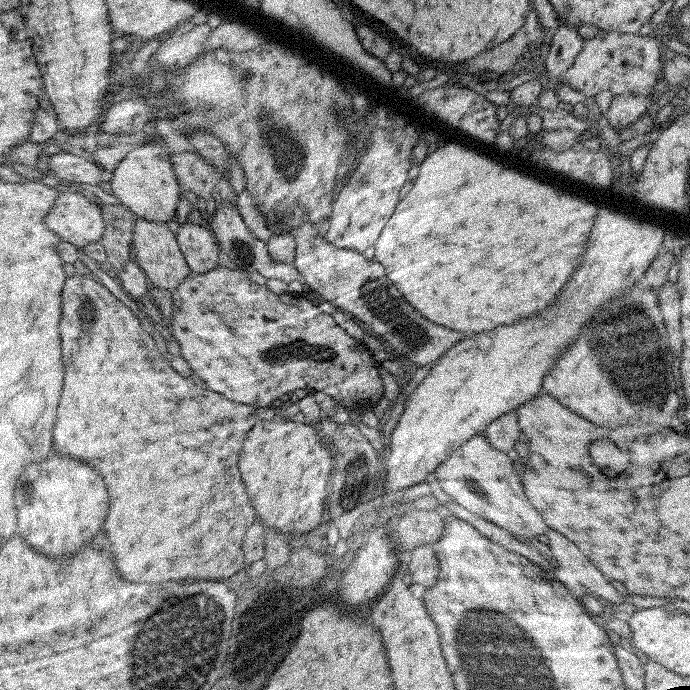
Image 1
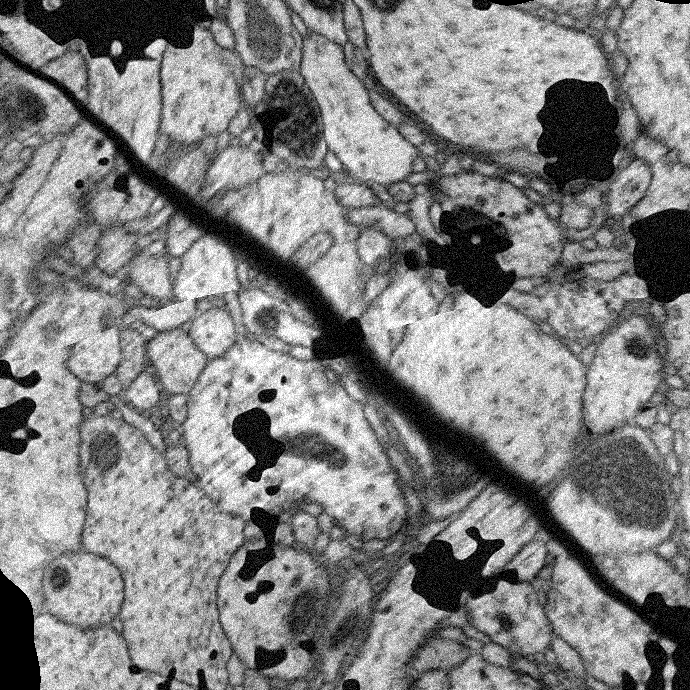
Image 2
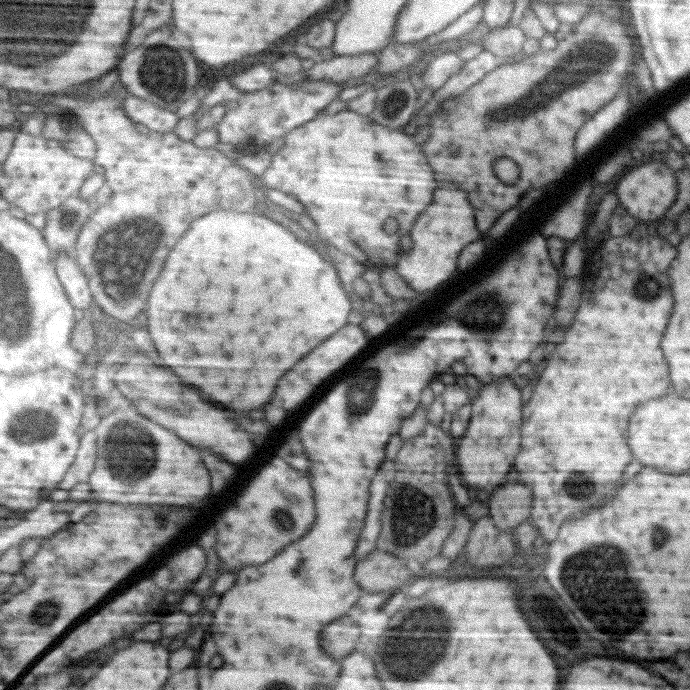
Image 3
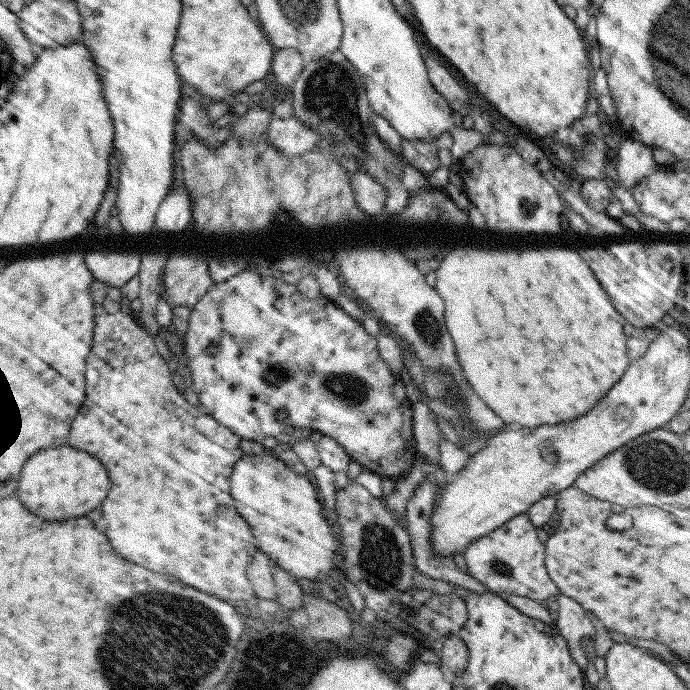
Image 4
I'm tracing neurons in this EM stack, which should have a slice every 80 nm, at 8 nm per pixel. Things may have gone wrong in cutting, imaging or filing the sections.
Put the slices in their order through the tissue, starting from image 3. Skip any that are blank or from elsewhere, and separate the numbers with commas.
3, 4, 1, 2

